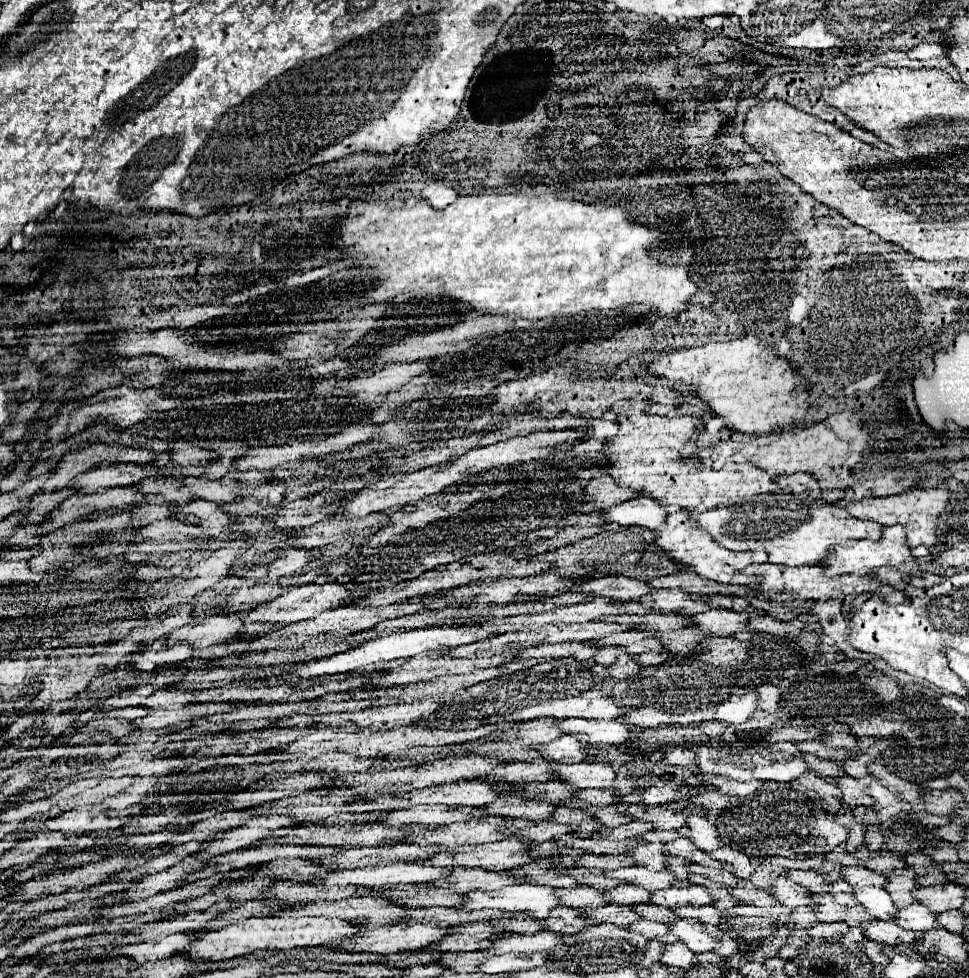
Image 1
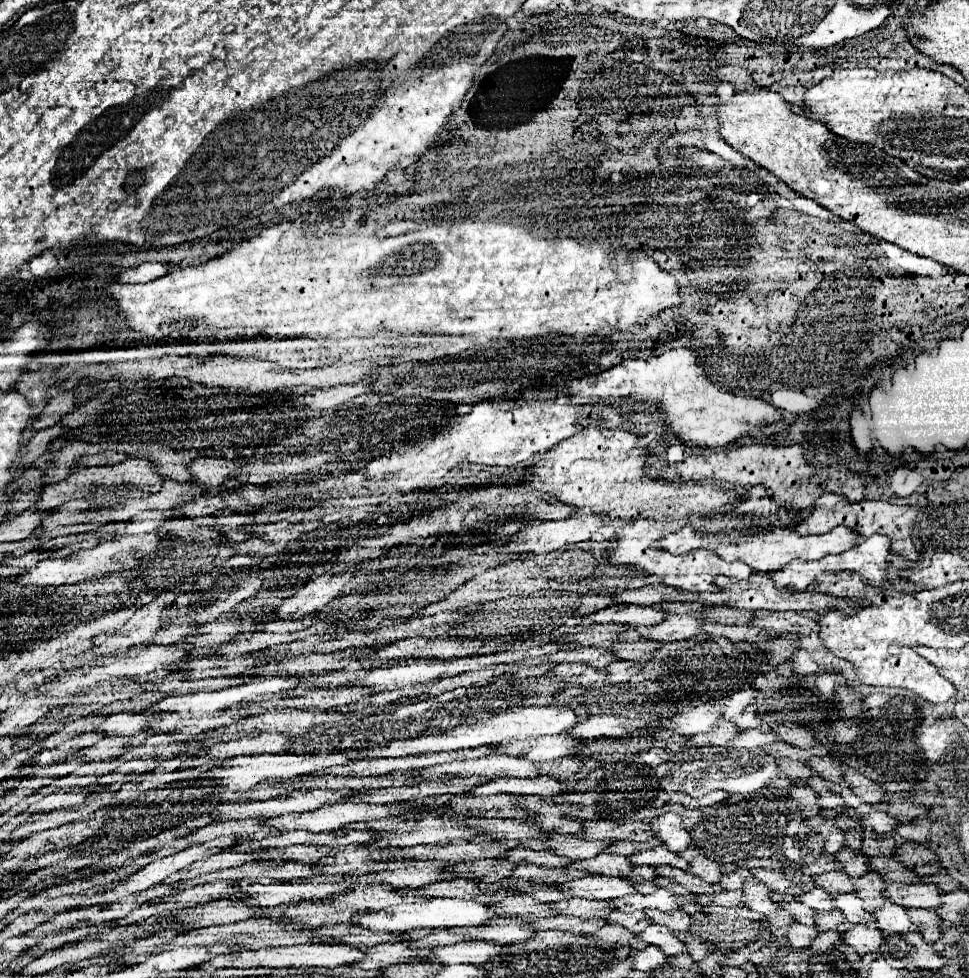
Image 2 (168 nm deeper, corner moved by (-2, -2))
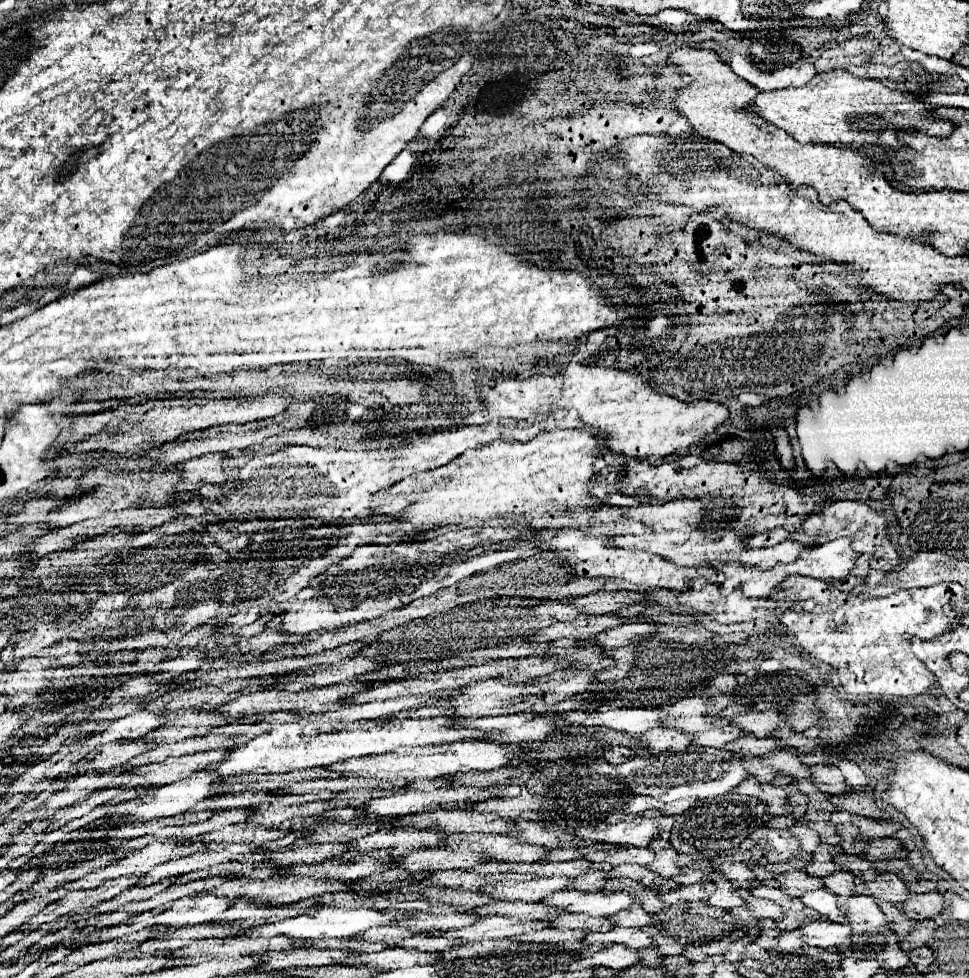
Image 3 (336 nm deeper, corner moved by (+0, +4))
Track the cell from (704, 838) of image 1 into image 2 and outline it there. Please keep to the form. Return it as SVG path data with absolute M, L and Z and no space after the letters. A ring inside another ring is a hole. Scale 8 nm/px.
M666 813L660 817L652 819L652 827L654 827L654 837L658 837L662 841L662 845L670 851L684 851L688 847L692 847L692 835L680 825L680 817Z

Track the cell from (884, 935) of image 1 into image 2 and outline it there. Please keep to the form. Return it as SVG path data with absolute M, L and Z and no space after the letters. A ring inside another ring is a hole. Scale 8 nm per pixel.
M854 925L852 929L840 933L840 937L846 945L850 945L860 955L876 951L876 947L880 947L884 941L882 931L878 931L874 927L864 927L864 925Z

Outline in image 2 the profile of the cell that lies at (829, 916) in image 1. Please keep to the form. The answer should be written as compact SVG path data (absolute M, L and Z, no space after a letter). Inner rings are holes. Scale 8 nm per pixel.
M793 900L791 902L783 902L782 908L789 911L790 915L798 922L804 925L813 925L816 919L816 912L806 905Z

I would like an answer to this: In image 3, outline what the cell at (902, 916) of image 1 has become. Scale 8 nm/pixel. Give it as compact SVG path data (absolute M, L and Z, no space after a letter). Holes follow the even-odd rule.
M854 895L846 903L846 915L848 915L848 923L856 933L870 933L878 927L888 925L888 919L880 909L880 905L872 897L864 897L864 895Z

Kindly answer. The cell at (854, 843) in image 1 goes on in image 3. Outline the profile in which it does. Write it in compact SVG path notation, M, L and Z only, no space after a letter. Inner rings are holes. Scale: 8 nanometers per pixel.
M796 823L790 831L792 831L794 837L798 837L800 847L806 853L812 853L820 845L820 835L814 829L810 829L806 823Z

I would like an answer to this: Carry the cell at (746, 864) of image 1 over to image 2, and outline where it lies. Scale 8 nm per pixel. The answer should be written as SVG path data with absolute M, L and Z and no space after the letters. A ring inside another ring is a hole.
M694 855L694 857L688 859L688 869L686 871L696 875L696 877L700 877L700 879L704 879L704 881L708 881L708 883L714 883L712 879L714 877L718 879L718 875L722 875L720 867L722 865L716 865L710 859L706 861L706 857L702 857L702 855Z

